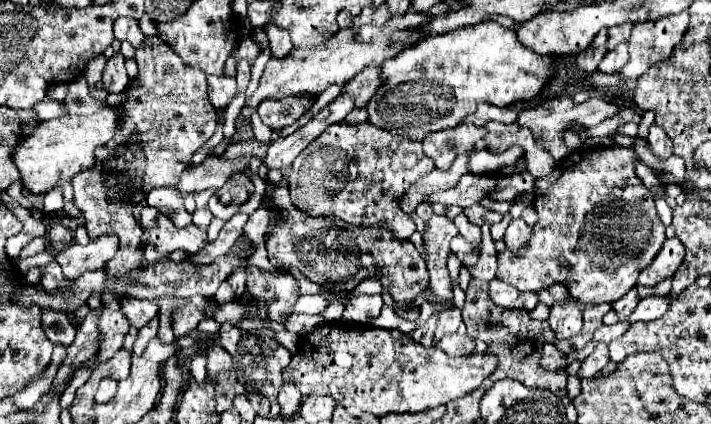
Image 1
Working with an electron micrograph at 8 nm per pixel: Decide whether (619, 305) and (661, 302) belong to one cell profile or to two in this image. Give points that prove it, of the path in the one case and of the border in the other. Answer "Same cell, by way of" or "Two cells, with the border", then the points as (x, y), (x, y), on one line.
Two cells, with the border (628, 321), (629, 316), (635, 311), (635, 308), (637, 307), (637, 304), (639, 303), (640, 299)

